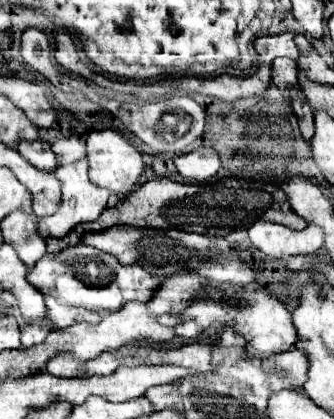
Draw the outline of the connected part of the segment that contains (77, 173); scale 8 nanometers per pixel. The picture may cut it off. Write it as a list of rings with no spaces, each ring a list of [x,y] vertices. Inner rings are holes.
[[[81,159],[69,167],[57,167],[55,169],[55,177],[61,181],[61,203],[59,203],[59,209],[55,215],[51,217],[41,217],[37,219],[37,233],[41,233],[41,237],[49,239],[63,239],[67,237],[67,233],[79,225],[79,223],[89,223],[89,221],[95,221],[101,211],[107,207],[107,199],[109,199],[109,191],[107,189],[101,189],[97,185],[93,185],[87,177],[87,159]]]

